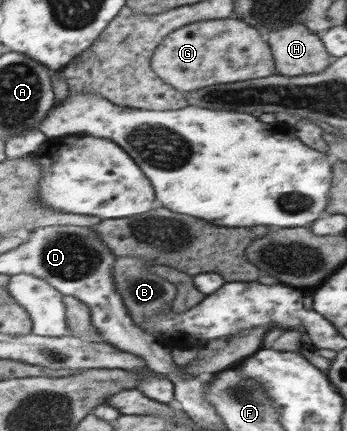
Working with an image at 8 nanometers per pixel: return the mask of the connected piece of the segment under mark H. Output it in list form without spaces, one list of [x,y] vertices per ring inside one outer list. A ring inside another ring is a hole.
[[[292,25],[281,31],[274,31],[268,35],[278,73],[288,77],[298,77],[320,71],[330,63],[328,54],[320,41],[320,34],[308,30],[306,25]]]

